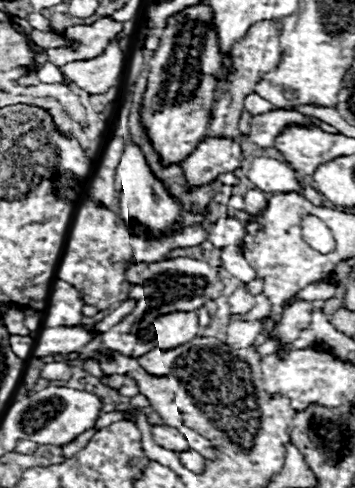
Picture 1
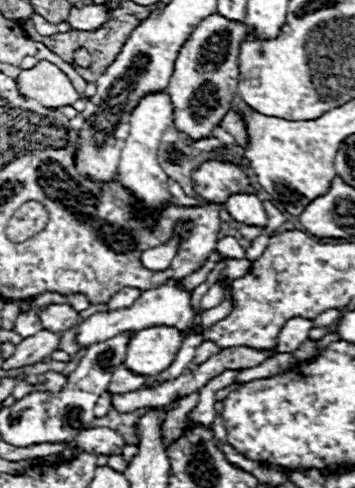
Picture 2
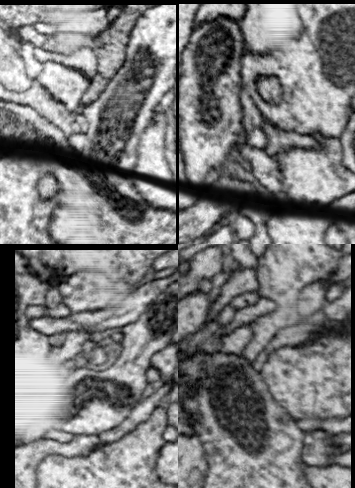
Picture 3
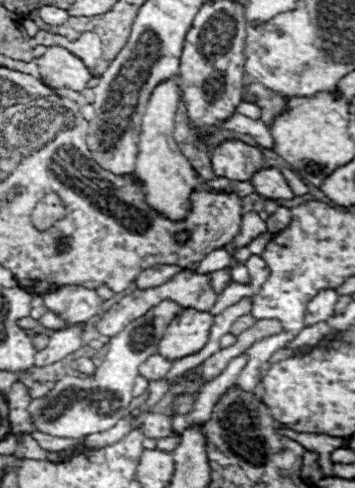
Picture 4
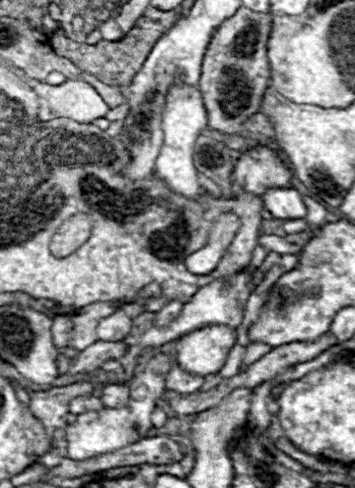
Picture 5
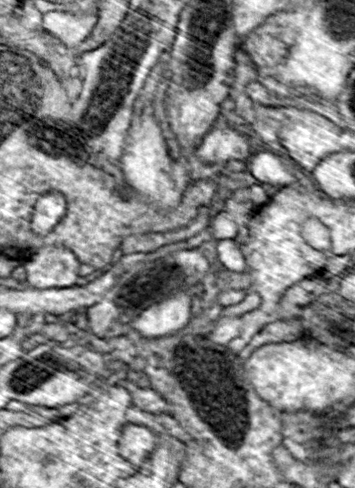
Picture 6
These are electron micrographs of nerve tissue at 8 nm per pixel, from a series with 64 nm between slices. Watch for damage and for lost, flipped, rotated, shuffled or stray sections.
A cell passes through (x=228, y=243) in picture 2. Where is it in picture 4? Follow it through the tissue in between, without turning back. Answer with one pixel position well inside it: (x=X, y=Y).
(x=252, y=227)

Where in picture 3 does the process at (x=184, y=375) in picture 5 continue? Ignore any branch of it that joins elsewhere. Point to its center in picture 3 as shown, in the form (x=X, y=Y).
(x=167, y=360)

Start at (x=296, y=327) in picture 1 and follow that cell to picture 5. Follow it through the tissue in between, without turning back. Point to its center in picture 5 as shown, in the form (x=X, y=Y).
(x=348, y=323)

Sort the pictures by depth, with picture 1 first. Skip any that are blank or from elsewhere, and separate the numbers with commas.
1, 6, 3, 4, 2, 5

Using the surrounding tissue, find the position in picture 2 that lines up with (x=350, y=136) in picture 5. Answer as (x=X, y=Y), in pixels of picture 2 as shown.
(x=316, y=146)

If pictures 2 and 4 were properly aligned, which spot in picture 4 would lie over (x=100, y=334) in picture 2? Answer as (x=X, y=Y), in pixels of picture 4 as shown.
(x=132, y=317)

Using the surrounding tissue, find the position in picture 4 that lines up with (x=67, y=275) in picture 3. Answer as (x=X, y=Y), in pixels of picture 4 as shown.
(x=49, y=287)

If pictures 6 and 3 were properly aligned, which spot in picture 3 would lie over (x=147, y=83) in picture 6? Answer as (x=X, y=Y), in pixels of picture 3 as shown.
(x=149, y=128)

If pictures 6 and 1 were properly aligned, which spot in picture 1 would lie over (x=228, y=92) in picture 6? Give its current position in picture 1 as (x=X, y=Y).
(x=220, y=98)

